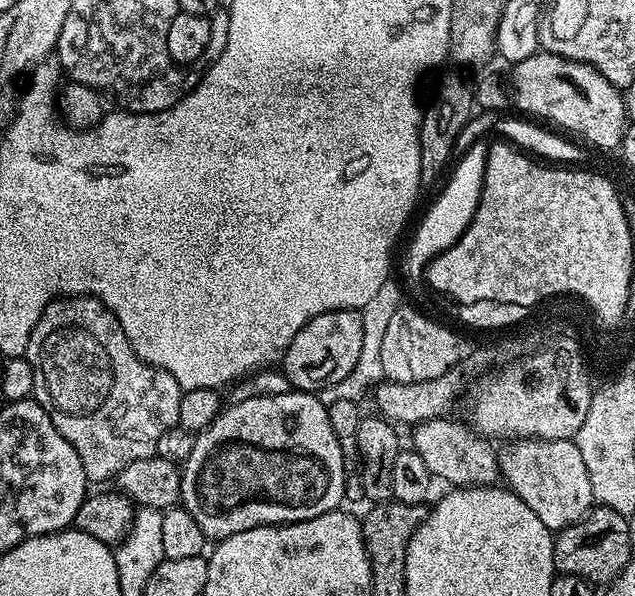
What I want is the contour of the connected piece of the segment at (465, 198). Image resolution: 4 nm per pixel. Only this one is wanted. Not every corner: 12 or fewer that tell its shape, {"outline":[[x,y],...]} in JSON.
{"outline":[[485,141],[464,153],[411,237],[407,273],[467,230],[480,201]]}

